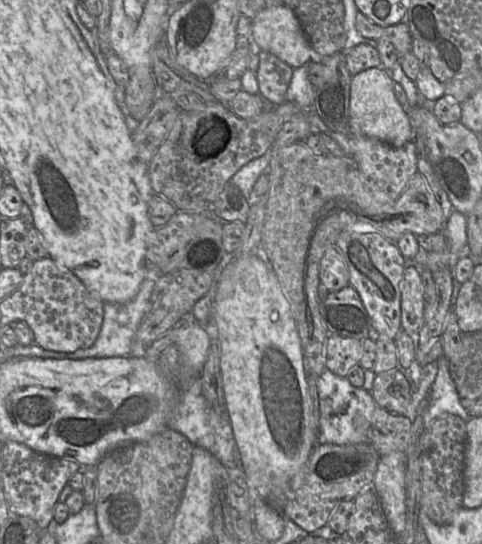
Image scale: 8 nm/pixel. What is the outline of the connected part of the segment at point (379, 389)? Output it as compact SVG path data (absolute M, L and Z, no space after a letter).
M400 368L377 374L370 391L376 403L392 414L403 415L411 402L413 385Z

